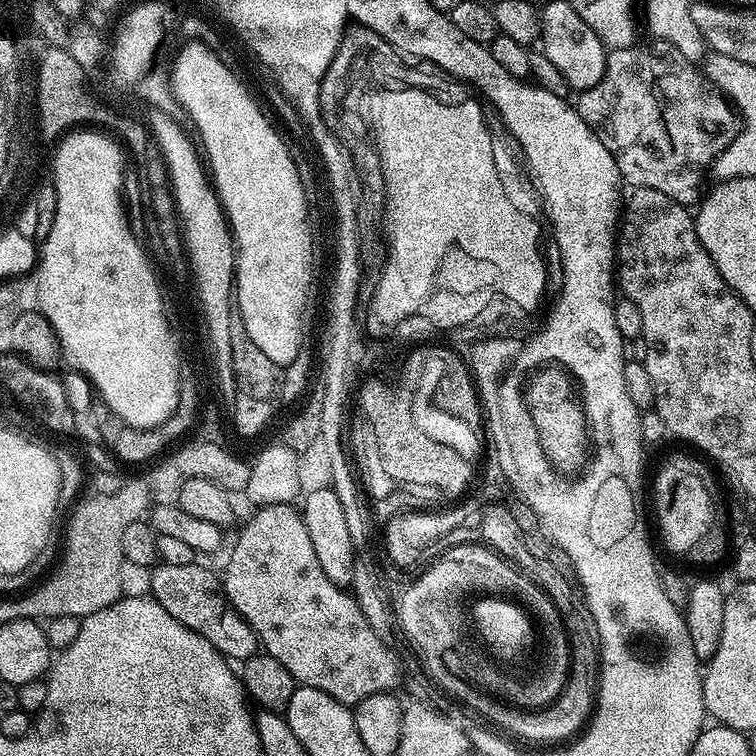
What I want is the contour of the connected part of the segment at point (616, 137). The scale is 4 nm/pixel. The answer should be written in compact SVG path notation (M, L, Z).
M652 40L647 43L643 44L643 42L640 42L630 48L611 49L604 57L604 73L598 82L598 86L579 93L577 100L580 101L575 101L574 107L576 113L586 122L586 126L590 126L590 130L594 130L594 134L602 142L602 146L606 146L606 150L610 150L621 177L627 183L629 180L629 185L632 188L658 190L658 194L666 194L670 198L677 200L679 204L692 206L701 199L700 183L704 180L704 172L706 176L706 173L711 169L714 161L716 161L716 157L721 156L730 146L732 139L735 138L738 131L738 116L734 111L733 105L721 93L717 92L715 88L706 83L703 75L698 71L697 65L693 61L687 60L678 50L674 50L674 46L670 46L670 42Z

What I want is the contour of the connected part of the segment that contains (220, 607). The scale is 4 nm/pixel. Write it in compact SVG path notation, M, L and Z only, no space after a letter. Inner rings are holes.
M163 562L157 563L152 568L151 597L157 600L166 610L178 618L190 630L202 634L221 654L232 662L243 662L251 656L257 655L258 641L254 630L232 608L228 597L221 591L222 584L208 568L203 568L203 563L197 562L186 566L170 566Z

